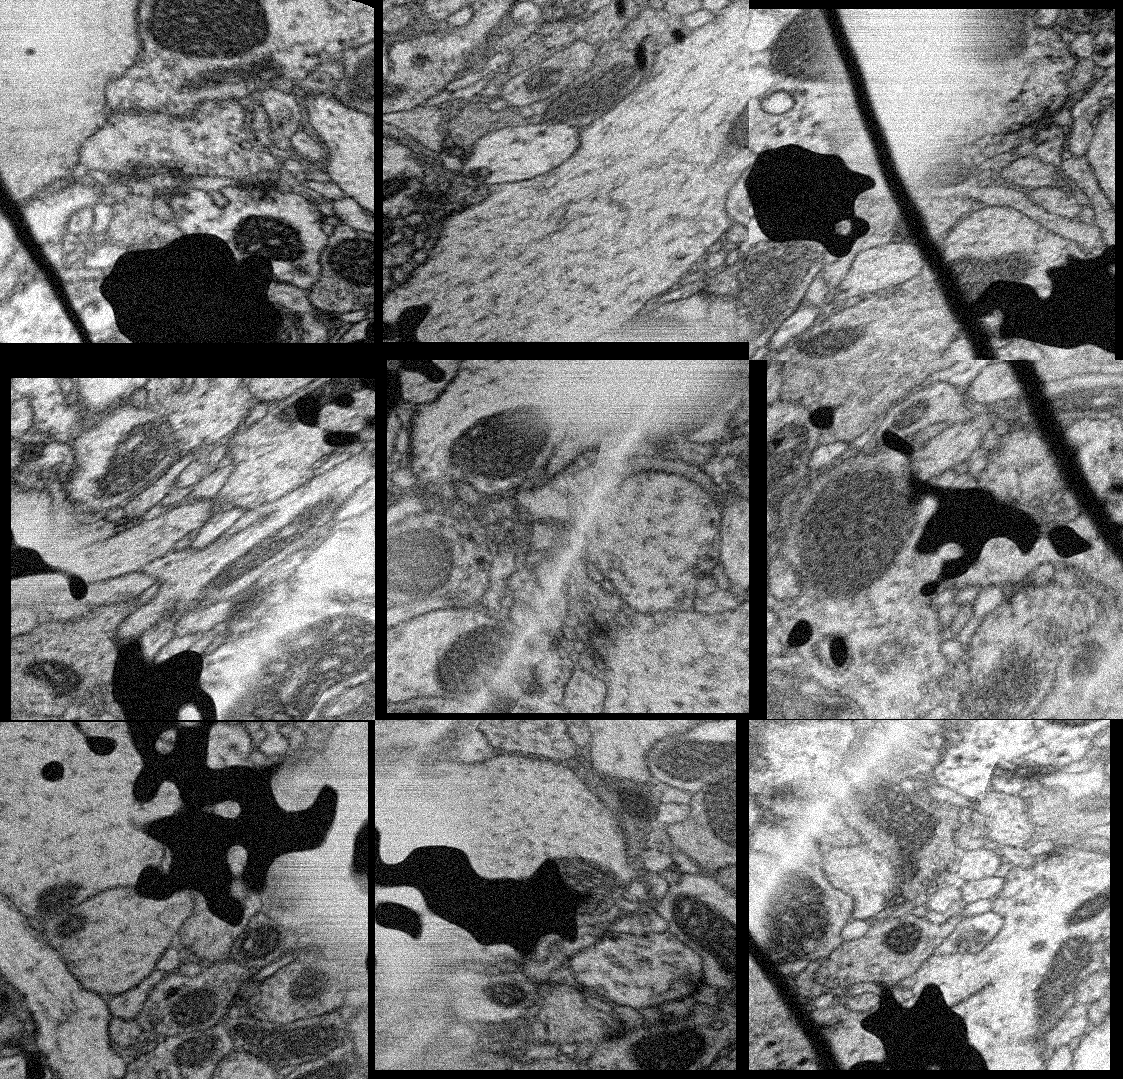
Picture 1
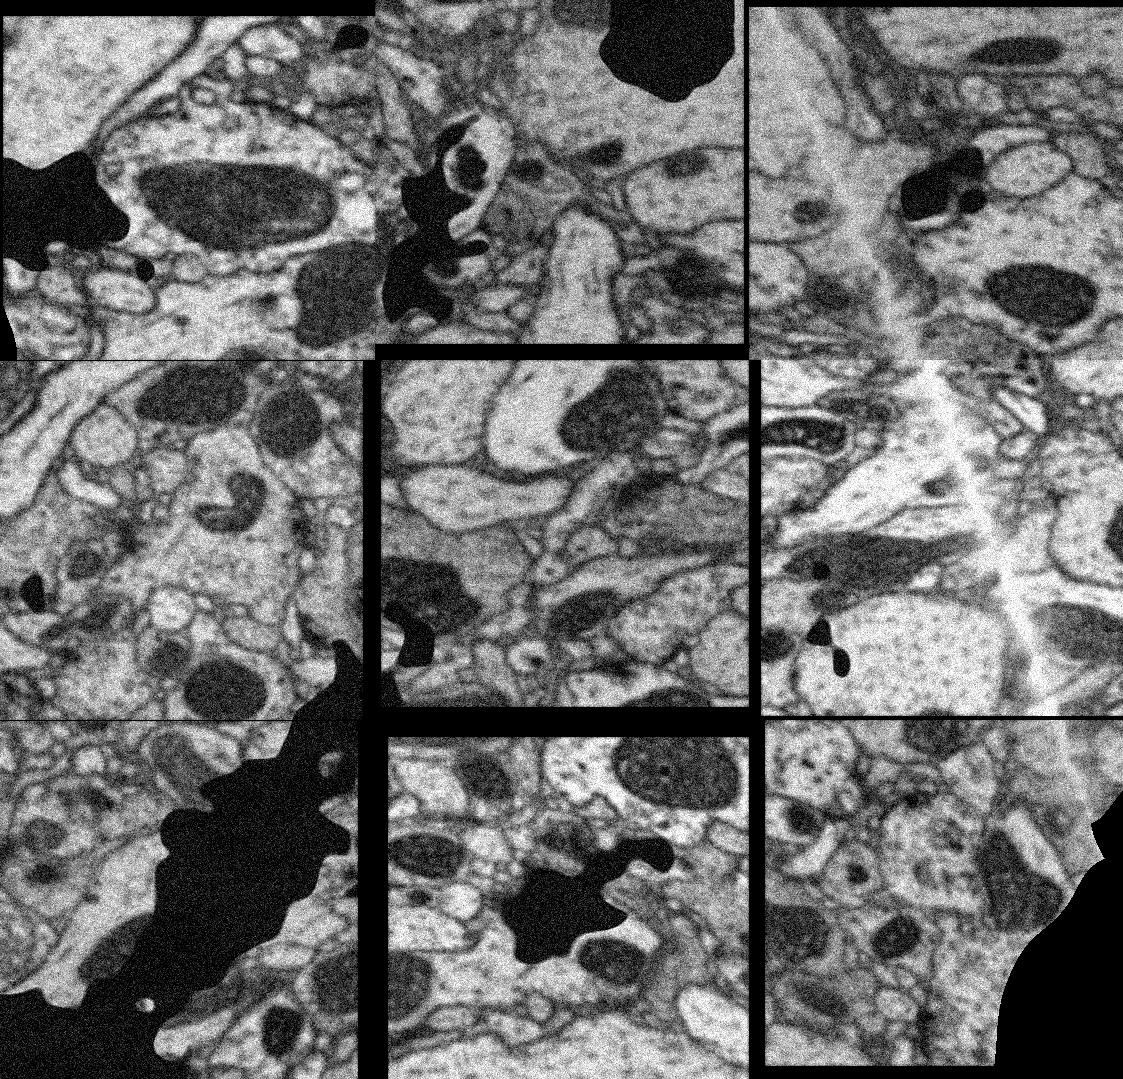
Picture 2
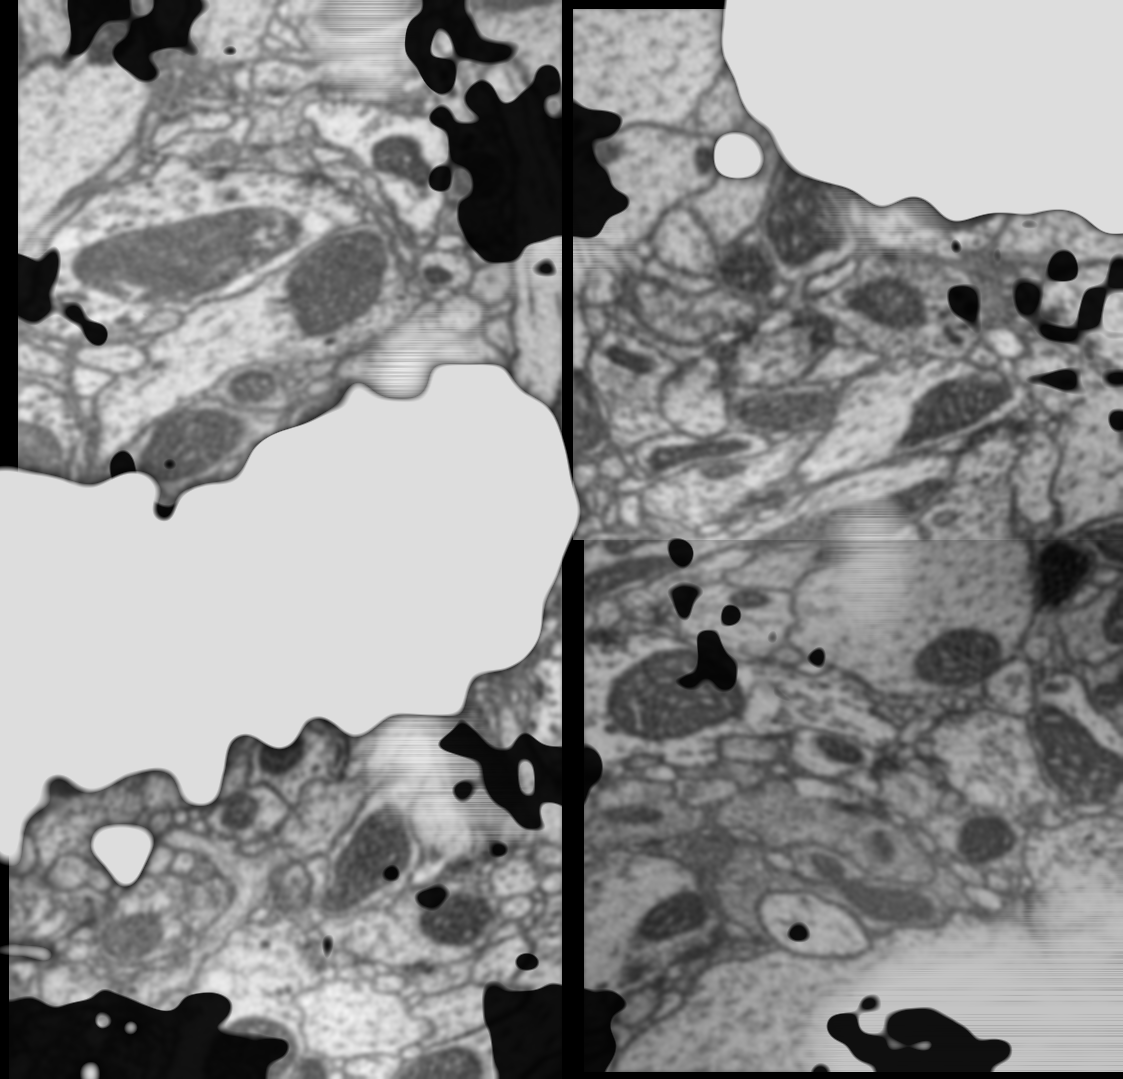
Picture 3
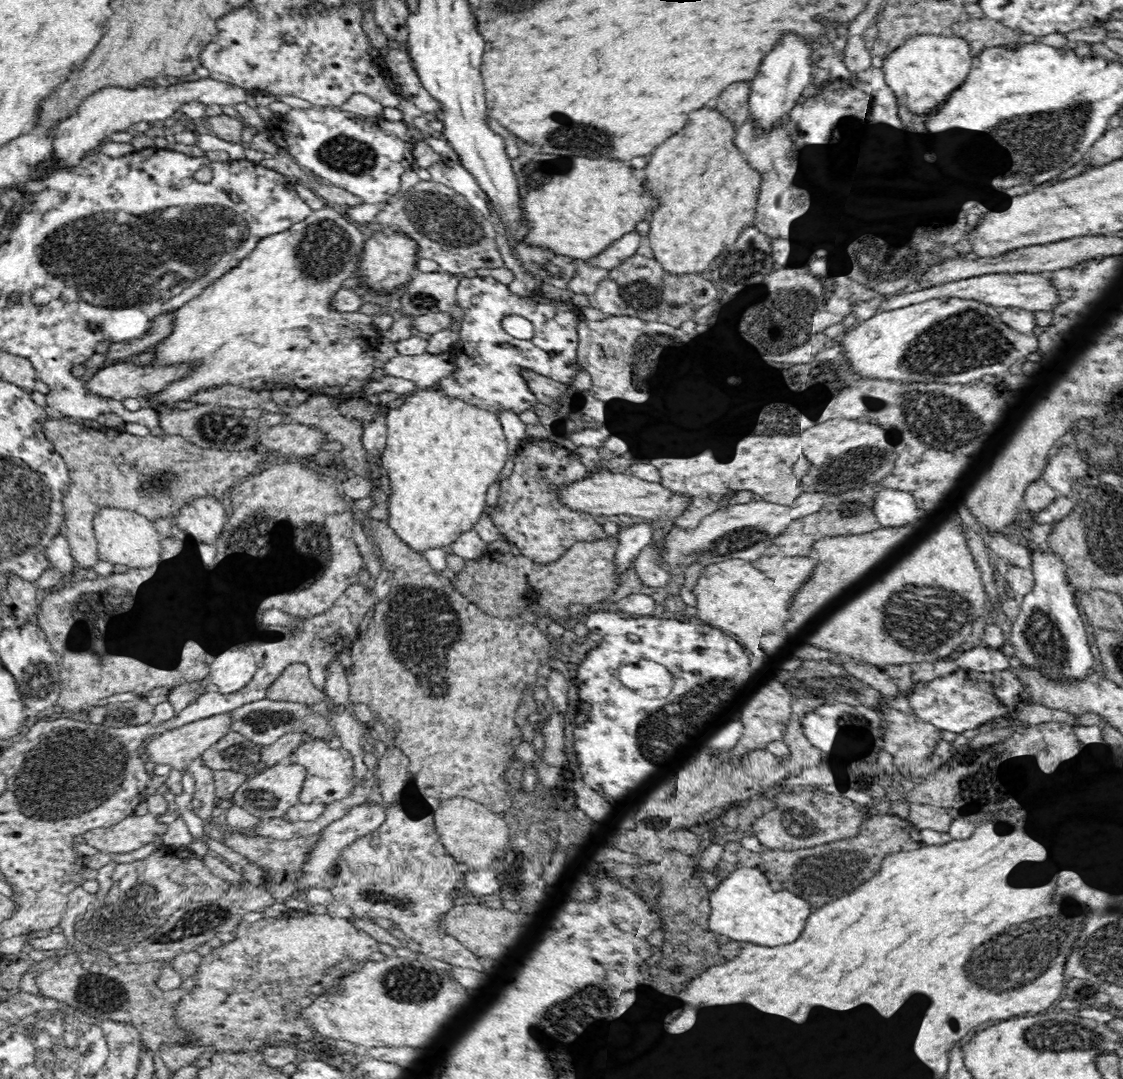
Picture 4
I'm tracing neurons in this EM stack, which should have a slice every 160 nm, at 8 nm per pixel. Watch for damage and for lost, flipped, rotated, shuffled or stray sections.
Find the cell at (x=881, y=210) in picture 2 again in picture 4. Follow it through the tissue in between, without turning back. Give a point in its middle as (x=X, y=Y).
(x=707, y=193)

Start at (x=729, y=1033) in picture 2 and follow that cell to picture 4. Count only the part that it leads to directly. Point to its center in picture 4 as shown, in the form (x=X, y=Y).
(x=748, y=907)

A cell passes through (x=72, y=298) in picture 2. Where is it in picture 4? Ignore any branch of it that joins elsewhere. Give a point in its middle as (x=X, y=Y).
(x=12, y=369)

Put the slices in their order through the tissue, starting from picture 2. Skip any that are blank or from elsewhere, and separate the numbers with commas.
2, 3, 1, 4

